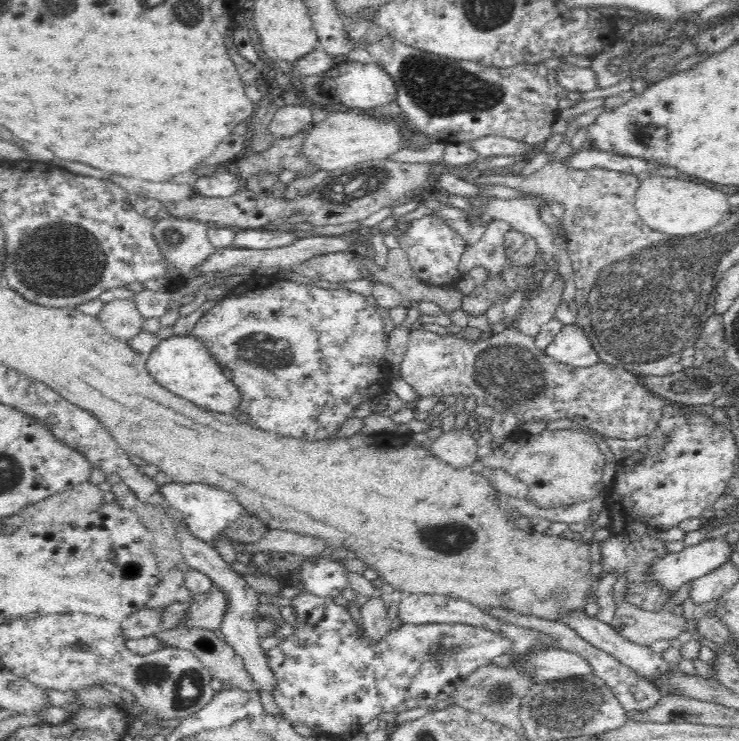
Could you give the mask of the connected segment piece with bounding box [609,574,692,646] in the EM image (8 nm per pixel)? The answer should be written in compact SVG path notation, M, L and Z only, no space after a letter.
M618 574L613 588L616 614L609 624L620 635L626 637L626 640L649 646L656 640L676 638L692 628L683 616L676 616L672 611L649 612L632 607L630 603L626 603L626 586L626 577Z

